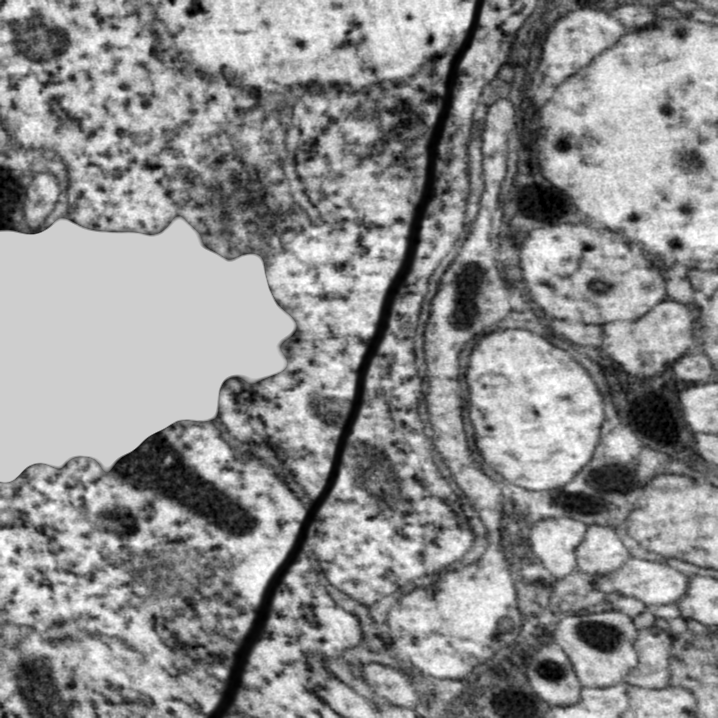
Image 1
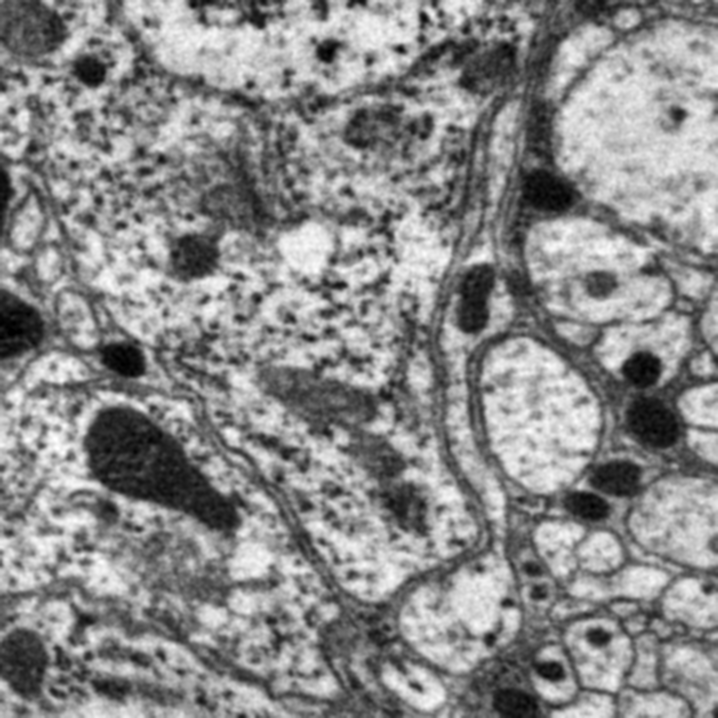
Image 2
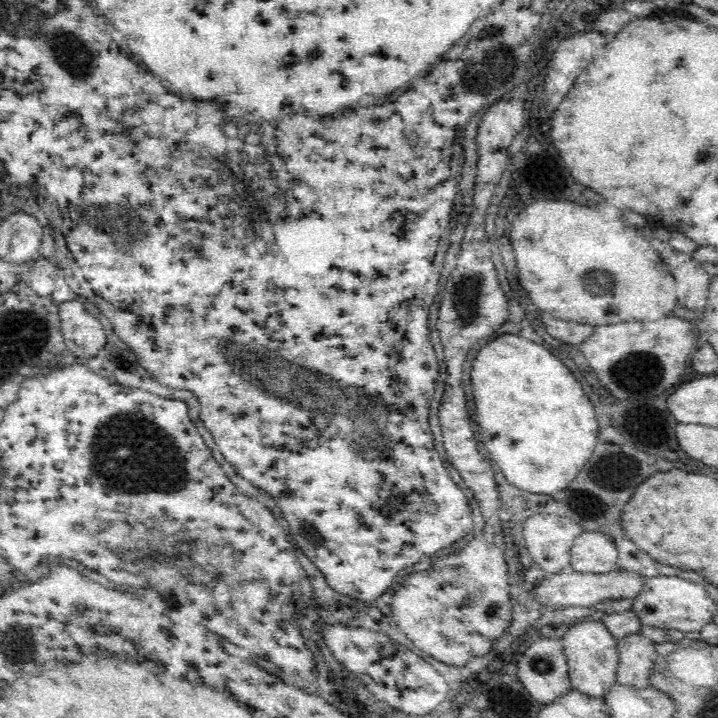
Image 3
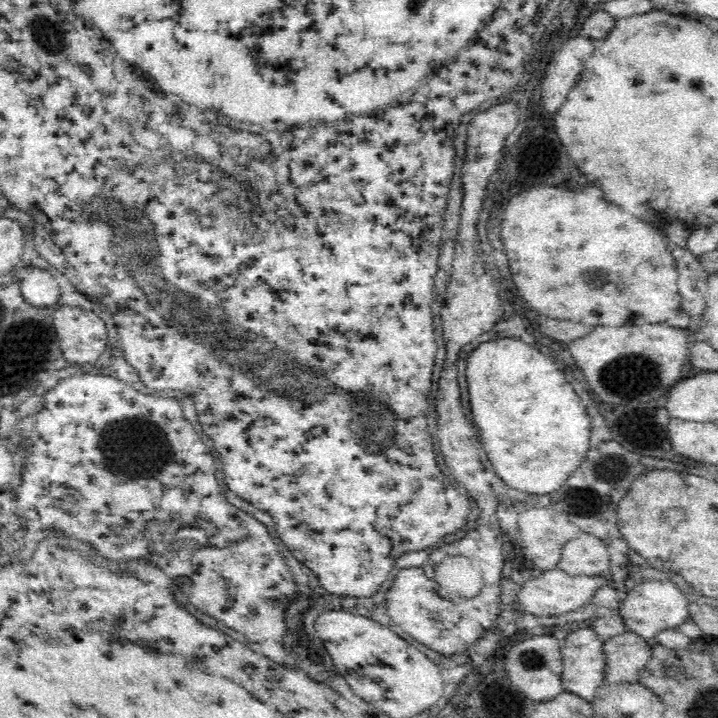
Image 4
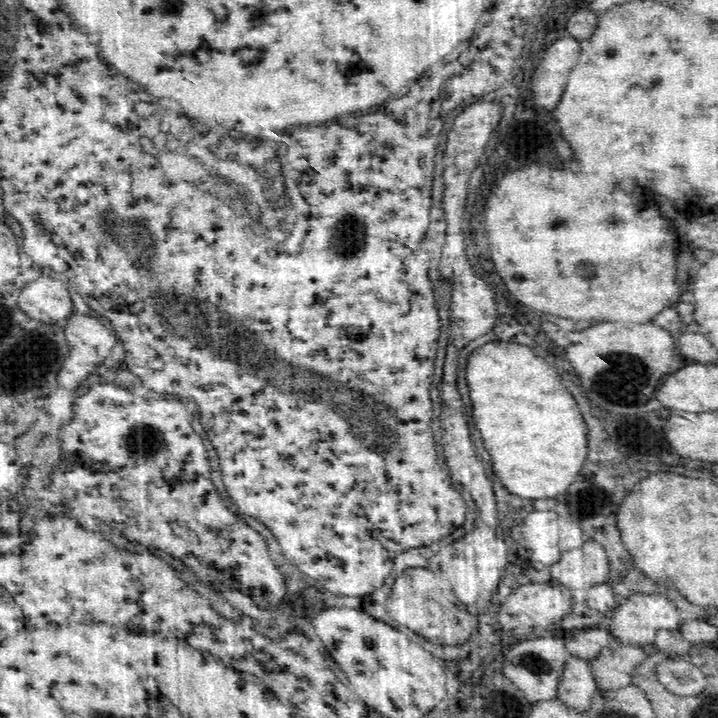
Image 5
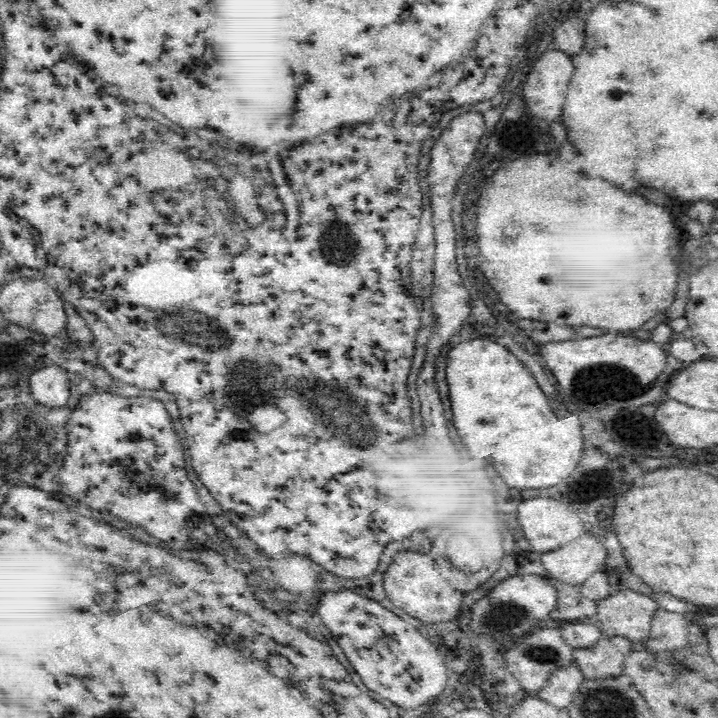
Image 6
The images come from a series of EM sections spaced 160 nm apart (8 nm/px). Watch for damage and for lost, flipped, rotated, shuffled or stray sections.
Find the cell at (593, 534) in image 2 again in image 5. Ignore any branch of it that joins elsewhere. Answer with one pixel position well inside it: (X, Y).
(576, 571)

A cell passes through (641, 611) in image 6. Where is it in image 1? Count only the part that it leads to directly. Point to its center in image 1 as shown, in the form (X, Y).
(709, 601)

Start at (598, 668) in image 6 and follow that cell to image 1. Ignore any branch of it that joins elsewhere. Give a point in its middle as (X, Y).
(652, 671)

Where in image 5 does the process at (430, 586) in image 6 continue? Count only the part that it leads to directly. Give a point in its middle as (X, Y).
(415, 601)

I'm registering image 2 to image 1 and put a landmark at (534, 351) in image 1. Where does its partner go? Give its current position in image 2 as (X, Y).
(545, 355)

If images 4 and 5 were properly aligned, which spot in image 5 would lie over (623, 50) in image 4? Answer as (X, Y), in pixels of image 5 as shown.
(617, 45)

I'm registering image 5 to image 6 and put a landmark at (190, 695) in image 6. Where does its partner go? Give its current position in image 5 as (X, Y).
(187, 704)

